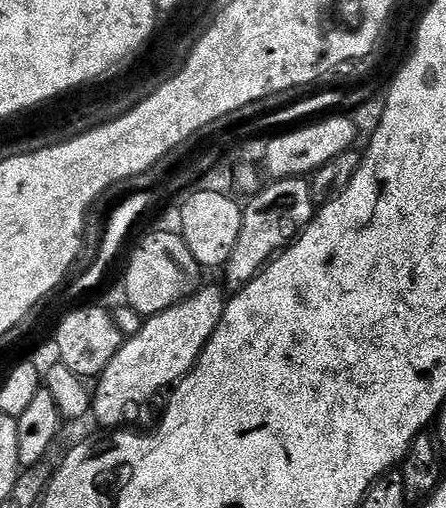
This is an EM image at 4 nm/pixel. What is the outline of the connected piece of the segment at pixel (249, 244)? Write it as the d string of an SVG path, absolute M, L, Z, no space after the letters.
M308 178L275 179L266 184L250 198L254 199L249 204L244 204L239 241L235 241L235 250L227 257L223 268L224 286L233 293L242 291L268 263L272 263L305 230L315 214Z

